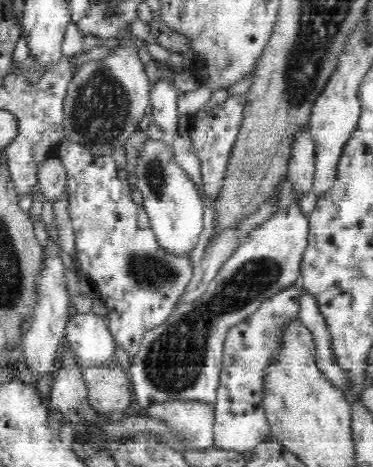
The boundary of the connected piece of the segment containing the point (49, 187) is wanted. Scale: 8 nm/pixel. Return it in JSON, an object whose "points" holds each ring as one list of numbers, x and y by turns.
{"points":[[53,155,46,159,40,165,38,178,47,201,55,203,66,194,69,174,60,157]]}

